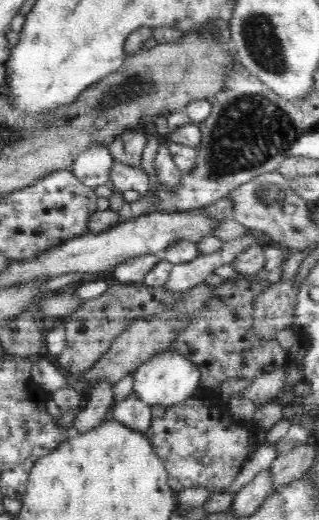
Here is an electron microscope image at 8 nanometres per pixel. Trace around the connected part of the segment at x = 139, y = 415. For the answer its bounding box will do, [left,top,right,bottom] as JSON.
[110,394,151,433]

